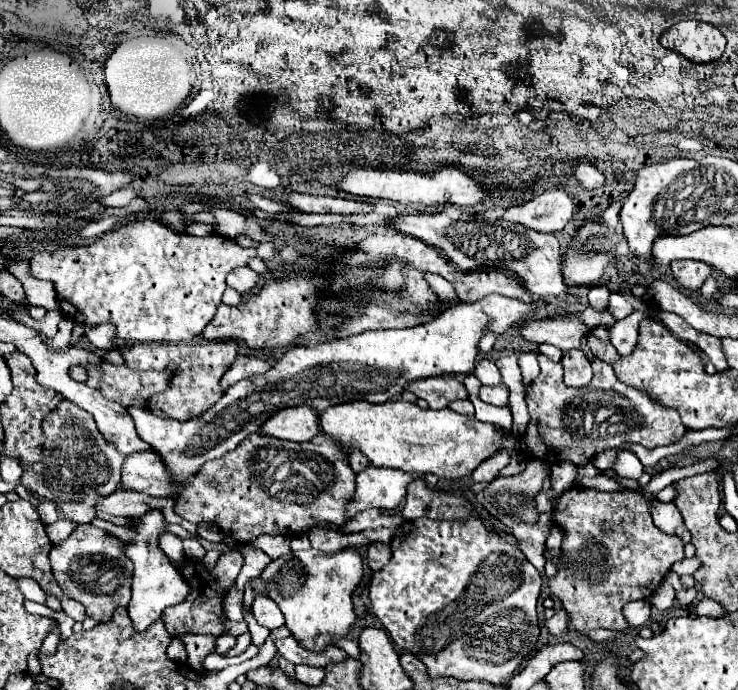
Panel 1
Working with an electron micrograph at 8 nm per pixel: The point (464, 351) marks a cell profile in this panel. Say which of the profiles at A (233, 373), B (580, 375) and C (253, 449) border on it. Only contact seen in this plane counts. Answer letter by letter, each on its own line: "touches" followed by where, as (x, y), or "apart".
A: touches (247, 377)
B: apart
C: touches (219, 457)

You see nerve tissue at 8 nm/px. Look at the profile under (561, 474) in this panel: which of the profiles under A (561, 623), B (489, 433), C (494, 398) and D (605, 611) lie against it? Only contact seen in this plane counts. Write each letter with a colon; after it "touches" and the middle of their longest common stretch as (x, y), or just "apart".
A: apart
B: apart
C: apart
D: touches (566, 490)

